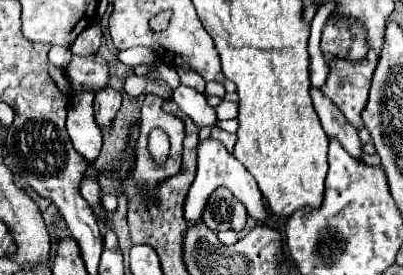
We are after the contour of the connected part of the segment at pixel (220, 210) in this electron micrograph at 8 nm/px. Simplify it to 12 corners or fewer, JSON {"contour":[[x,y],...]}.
{"contour":[[226,187],[208,199],[202,219],[212,231],[242,231],[246,207]]}

